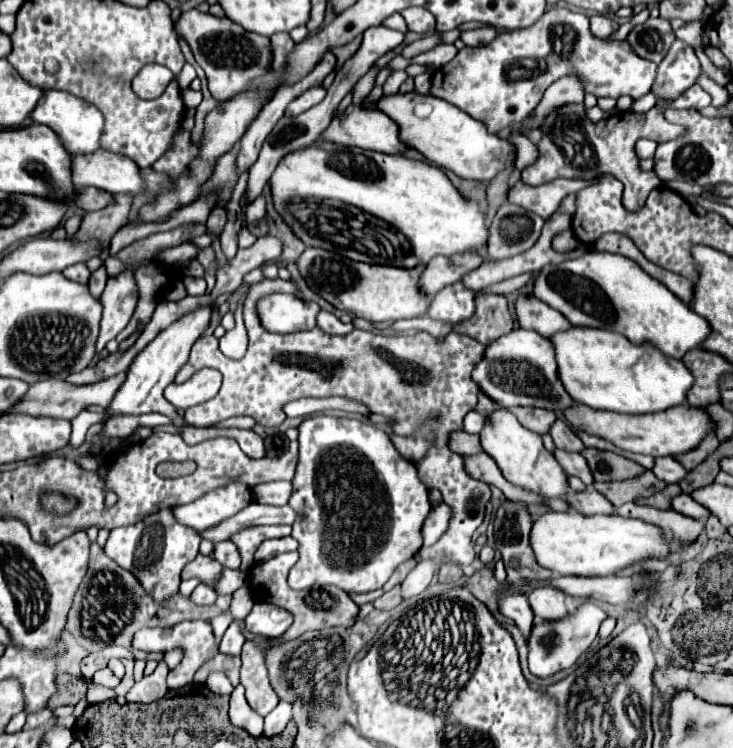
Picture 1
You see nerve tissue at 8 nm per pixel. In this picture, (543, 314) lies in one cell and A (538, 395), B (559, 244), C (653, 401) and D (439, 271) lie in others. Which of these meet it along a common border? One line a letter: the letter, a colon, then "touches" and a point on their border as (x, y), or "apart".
A: touches (535, 331)
B: apart
C: touches (560, 331)
D: apart

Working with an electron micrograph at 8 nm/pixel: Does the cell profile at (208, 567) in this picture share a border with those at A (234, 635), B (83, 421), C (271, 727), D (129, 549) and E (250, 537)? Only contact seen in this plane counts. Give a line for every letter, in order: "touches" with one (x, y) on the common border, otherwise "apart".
A: apart
B: apart
C: apart
D: touches (185, 565)
E: apart

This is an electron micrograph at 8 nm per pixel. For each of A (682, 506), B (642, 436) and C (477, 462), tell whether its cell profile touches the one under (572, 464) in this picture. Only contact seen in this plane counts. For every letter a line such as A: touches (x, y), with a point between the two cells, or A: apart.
A: apart
B: apart
C: apart

